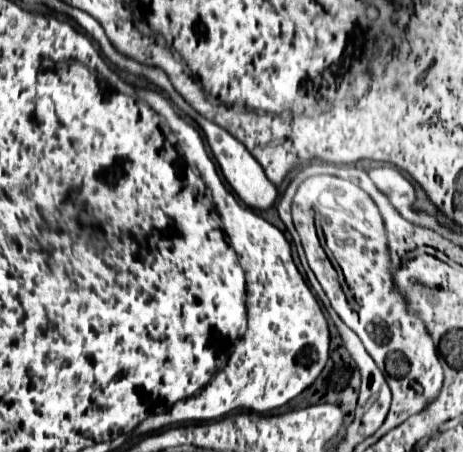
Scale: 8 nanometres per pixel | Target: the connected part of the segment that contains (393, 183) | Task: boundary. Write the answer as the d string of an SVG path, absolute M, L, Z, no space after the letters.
M389 166L373 168L373 170L369 170L369 176L377 184L377 188L391 198L393 206L407 220L411 220L413 224L425 226L425 228L433 228L433 230L437 230L437 232L443 234L445 228L441 226L441 222L435 216L431 216L429 212L419 212L419 210L413 208L413 204L417 202L415 186L397 168L389 168Z

